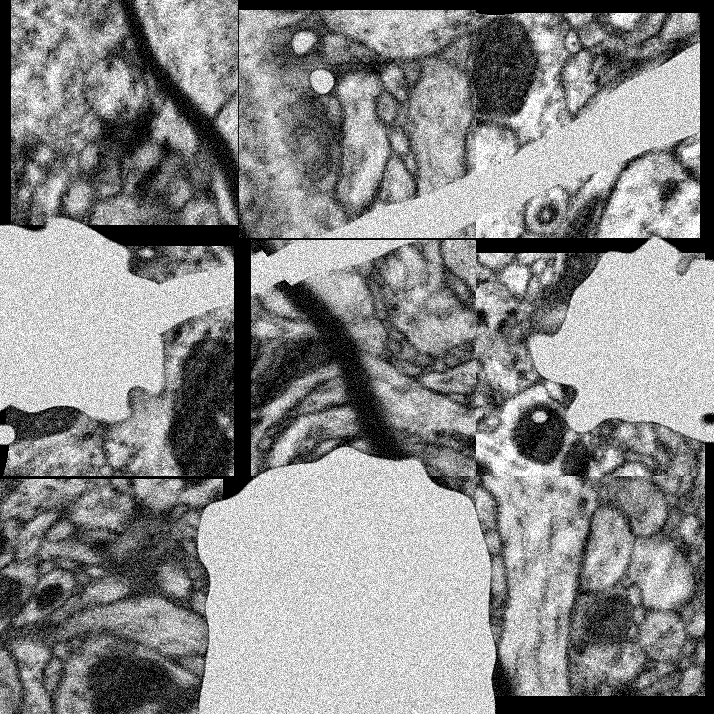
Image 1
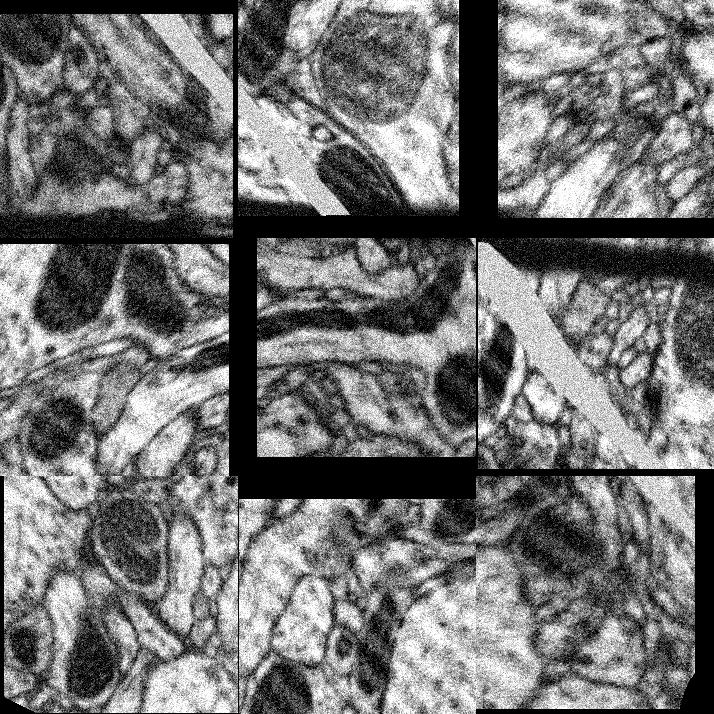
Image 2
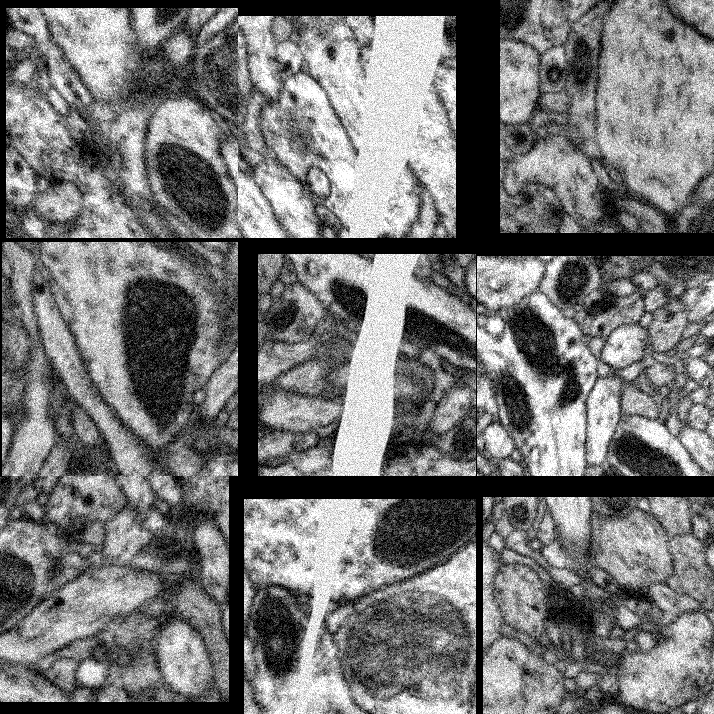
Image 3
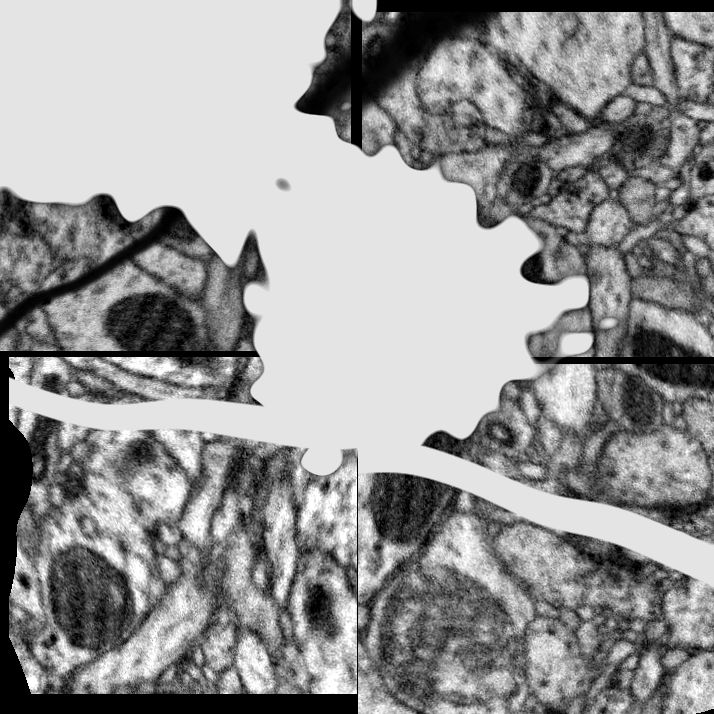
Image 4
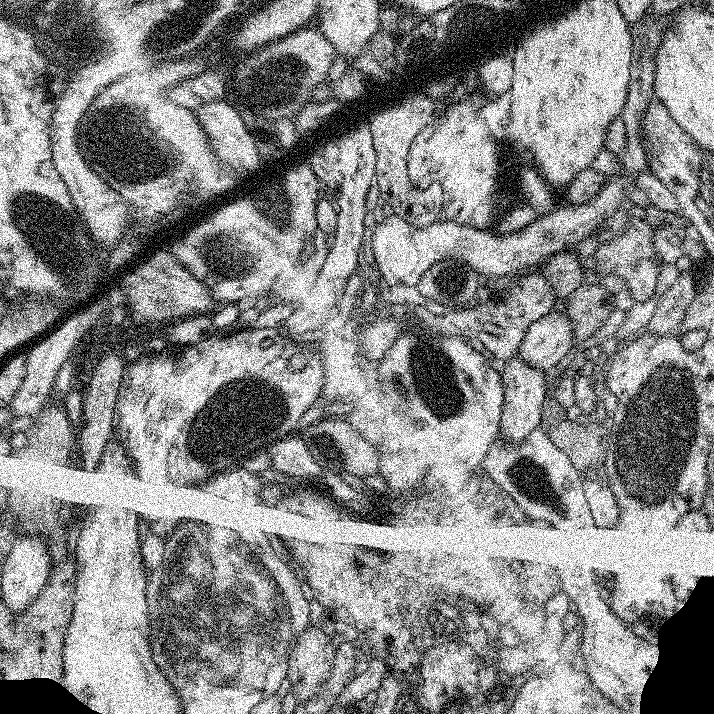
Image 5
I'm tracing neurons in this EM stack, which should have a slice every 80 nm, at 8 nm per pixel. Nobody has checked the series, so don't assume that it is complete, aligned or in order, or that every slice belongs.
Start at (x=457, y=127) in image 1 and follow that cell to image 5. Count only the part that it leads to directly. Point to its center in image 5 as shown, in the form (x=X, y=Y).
(x=396, y=115)

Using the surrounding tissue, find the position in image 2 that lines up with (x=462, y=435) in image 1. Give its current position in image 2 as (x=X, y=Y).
(x=383, y=322)

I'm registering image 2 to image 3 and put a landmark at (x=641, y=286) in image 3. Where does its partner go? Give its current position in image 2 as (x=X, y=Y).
(x=523, y=494)

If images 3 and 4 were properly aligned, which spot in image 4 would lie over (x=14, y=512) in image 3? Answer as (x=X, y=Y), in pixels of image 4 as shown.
(x=61, y=496)

